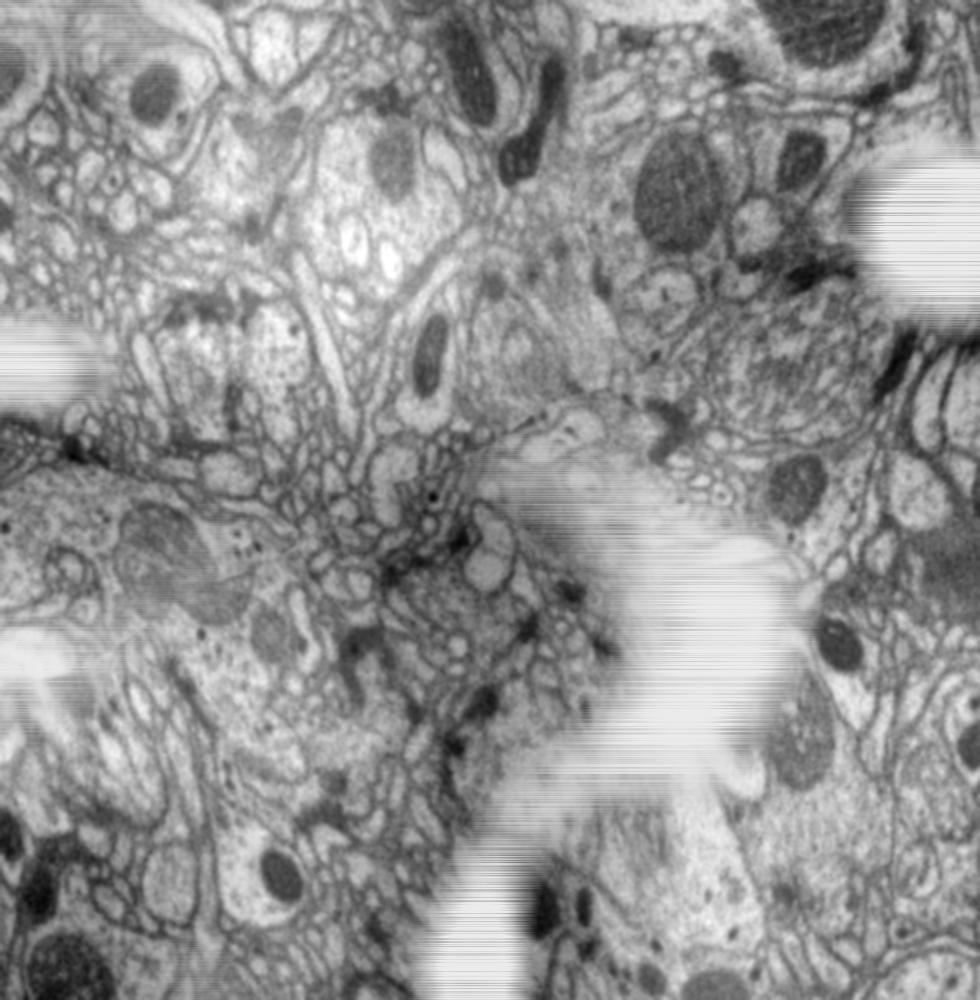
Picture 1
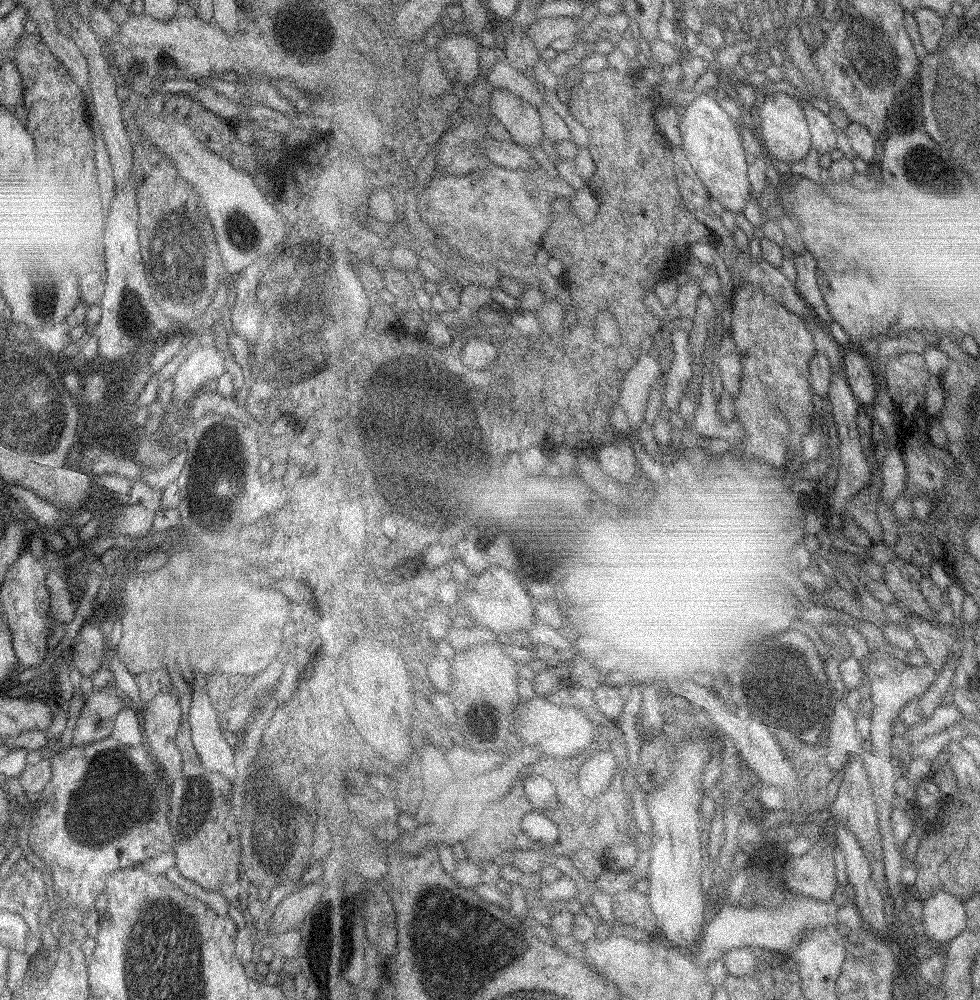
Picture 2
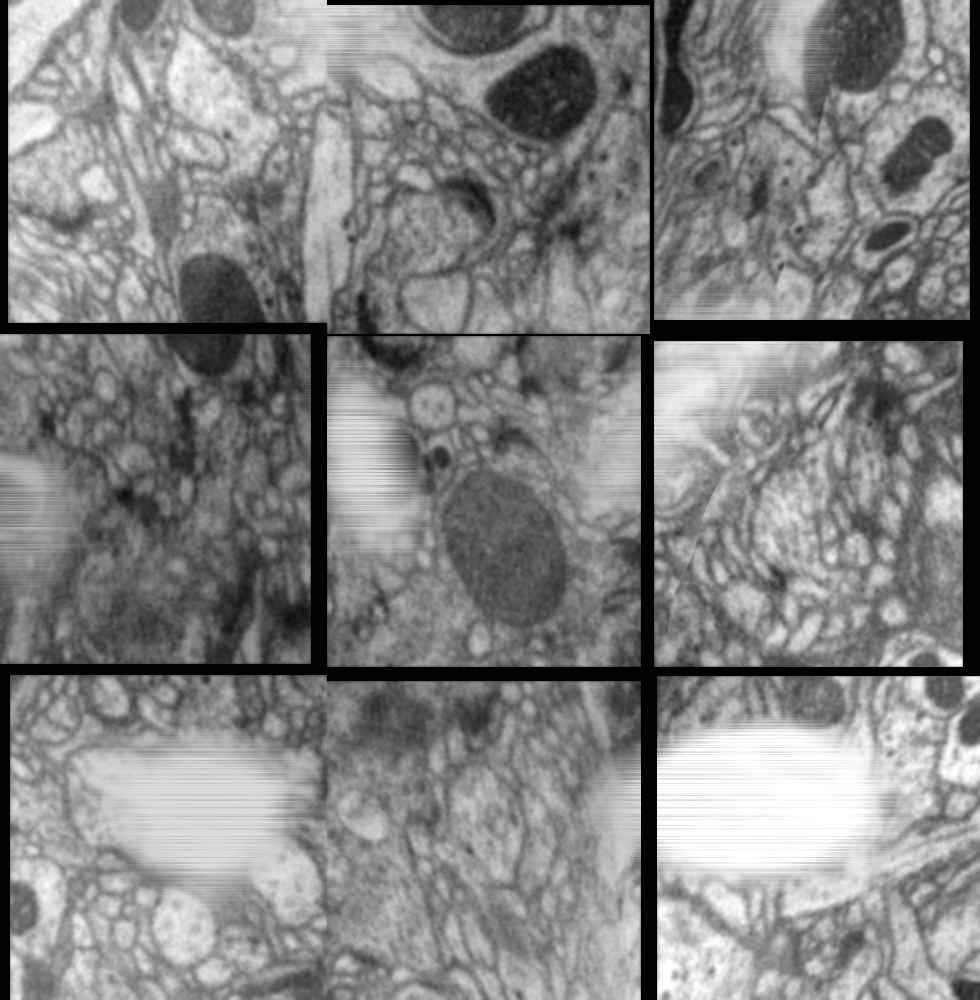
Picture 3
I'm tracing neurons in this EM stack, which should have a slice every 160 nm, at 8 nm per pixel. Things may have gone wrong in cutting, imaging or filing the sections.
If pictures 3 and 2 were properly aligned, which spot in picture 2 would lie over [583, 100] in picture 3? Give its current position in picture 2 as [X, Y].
[414, 948]

